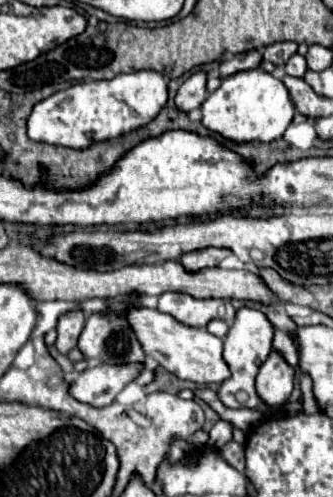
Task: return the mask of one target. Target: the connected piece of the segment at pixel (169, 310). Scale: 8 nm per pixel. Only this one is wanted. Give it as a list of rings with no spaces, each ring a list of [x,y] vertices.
[[[163,293],[157,309],[187,327],[207,327],[211,319],[235,317],[235,309],[225,299],[193,299],[183,293]]]

